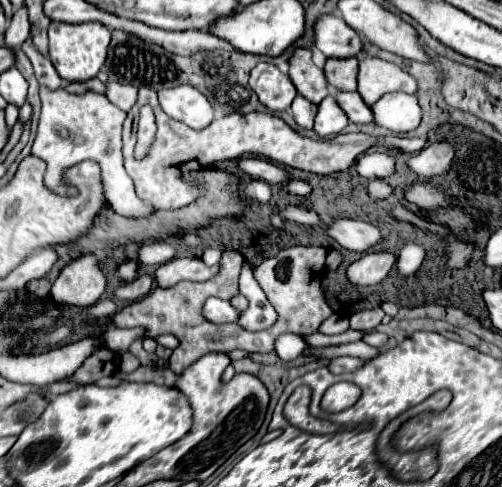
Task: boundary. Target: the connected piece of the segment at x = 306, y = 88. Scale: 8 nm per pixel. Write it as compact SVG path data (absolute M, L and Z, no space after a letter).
M298 48L290 58L290 80L296 86L298 94L308 98L314 104L320 104L328 96L328 82L324 70L312 62L310 50Z

